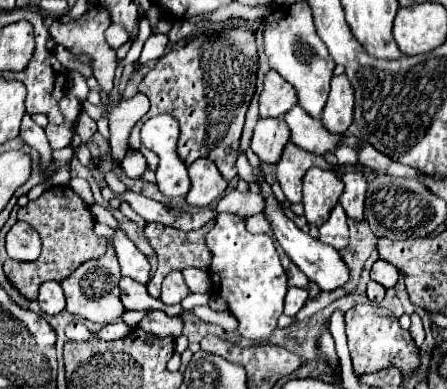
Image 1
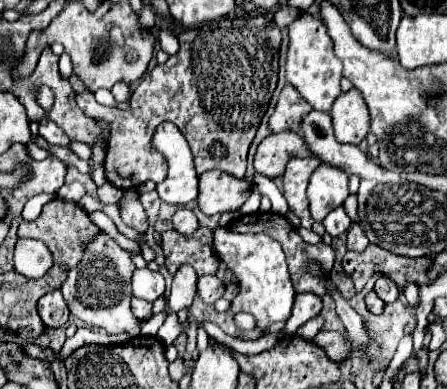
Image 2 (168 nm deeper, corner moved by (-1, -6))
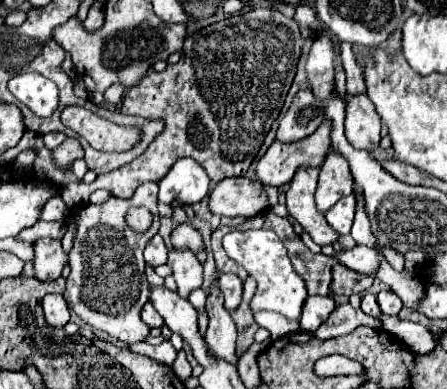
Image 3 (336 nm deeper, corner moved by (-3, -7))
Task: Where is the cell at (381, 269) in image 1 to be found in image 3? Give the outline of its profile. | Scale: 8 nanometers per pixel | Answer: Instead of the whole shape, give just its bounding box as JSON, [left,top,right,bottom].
[378,290,402,316]

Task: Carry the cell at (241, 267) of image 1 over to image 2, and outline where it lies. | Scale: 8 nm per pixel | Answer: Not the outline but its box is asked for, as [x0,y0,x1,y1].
[214,227,296,333]

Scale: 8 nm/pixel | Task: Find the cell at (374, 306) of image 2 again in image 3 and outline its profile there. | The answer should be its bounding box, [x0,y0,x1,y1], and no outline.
[360,294,380,316]

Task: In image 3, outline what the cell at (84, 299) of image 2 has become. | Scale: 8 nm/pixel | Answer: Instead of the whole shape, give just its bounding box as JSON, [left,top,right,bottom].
[64,182,160,346]

